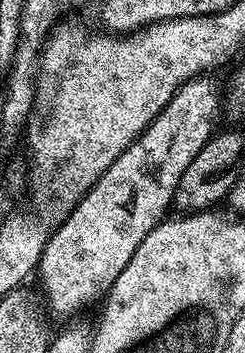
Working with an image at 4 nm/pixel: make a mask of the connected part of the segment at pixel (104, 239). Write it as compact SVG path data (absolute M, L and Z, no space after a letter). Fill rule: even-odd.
M199 77L178 88L172 101L168 101L160 114L132 141L132 145L128 145L128 149L124 149L124 153L120 153L120 157L108 165L106 172L72 209L70 216L54 230L36 268L37 274L42 274L42 291L46 294L46 303L52 314L74 315L81 307L90 307L94 302L97 304L110 290L116 277L120 277L124 265L132 261L136 245L140 245L148 232L167 218L166 210L171 210L176 185L180 185L180 177L184 177L188 161L192 161L192 157L204 149L216 131L214 109L218 105L218 99L206 81Z

